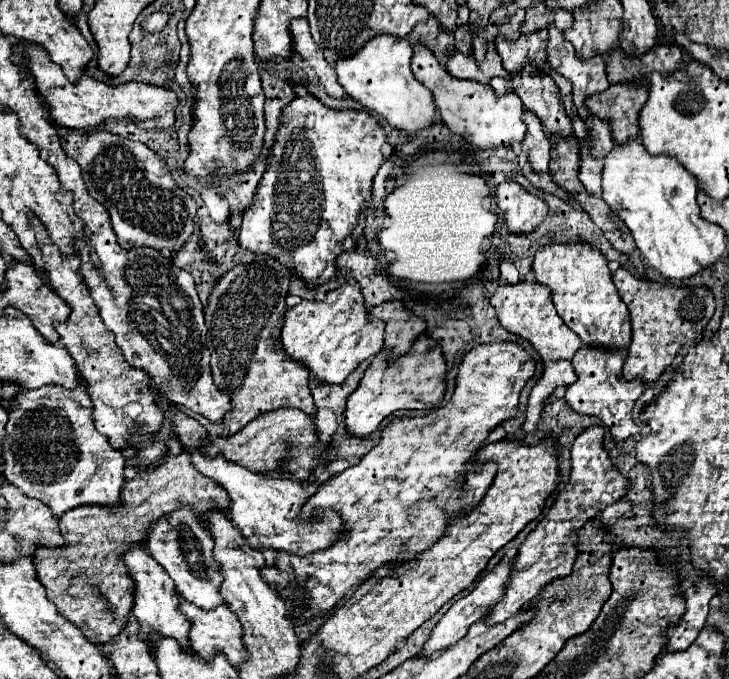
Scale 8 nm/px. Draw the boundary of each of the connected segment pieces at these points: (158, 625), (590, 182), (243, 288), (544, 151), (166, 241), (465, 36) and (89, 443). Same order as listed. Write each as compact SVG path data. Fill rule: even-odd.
M137 546L137 548L129 550L123 556L123 562L129 568L129 576L135 580L135 606L133 606L133 614L135 614L135 618L141 624L139 634L137 634L139 640L151 642L155 634L161 636L161 638L175 638L185 652L191 652L191 644L189 644L189 626L191 626L191 622L179 610L179 604L177 604L179 596L177 596L175 584L169 578L169 574L161 568L161 564L157 560L153 560L145 552L145 546Z
M547 62L541 66L541 70L543 70L545 74L549 74L549 76L555 80L555 84L559 86L559 96L561 96L561 100L563 100L563 106L565 106L565 110L567 110L567 116L569 116L571 122L573 122L573 134L577 136L577 140L579 140L579 150L581 150L579 180L583 182L583 186L585 186L591 194L601 196L601 168L603 168L603 160L605 160L605 156L609 154L609 150L613 148L613 138L611 138L611 132L609 132L609 124L607 124L607 120L601 120L601 118L593 116L591 112L589 112L589 118L587 118L587 120L579 118L579 116L577 116L577 110L575 110L575 106L573 106L573 102L571 102L571 84L569 84L569 80L561 78L561 74L557 74Z
M257 256L253 262L237 264L225 272L209 296L205 308L207 348L211 350L213 380L231 398L231 412L223 420L229 434L235 434L247 422L269 410L299 408L305 414L317 412L307 386L307 366L291 360L281 348L279 336L287 312L285 298L289 280L287 266L271 256Z
M523 108L523 122L527 124L525 140L521 142L521 154L519 154L519 166L521 166L523 176L539 190L551 192L559 198L567 198L567 194L561 190L561 186L557 186L553 182L553 178L549 176L549 148L551 148L551 144L549 144L547 134L543 132L541 122L527 108Z
M109 132L109 136L61 136L61 146L81 166L89 196L109 212L111 228L121 248L149 246L179 252L187 244L195 230L197 204L175 184L165 160L143 142Z
M457 26L457 30L455 30L455 48L461 50L461 52L471 52L471 40L473 40L471 26Z
M83 384L73 392L61 386L45 386L39 390L23 390L13 400L13 412L9 412L7 436L3 444L5 456L5 478L17 486L25 496L41 500L51 508L55 516L65 514L83 504L115 506L121 502L121 484L125 482L125 456L111 448L107 436L99 434L93 424L93 404Z

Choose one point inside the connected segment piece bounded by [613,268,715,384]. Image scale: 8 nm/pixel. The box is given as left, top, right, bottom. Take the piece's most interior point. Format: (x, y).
(664, 316)

